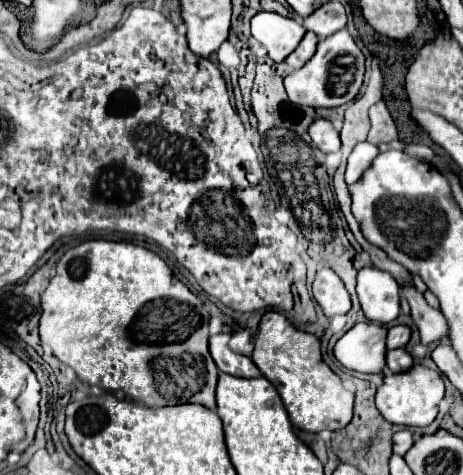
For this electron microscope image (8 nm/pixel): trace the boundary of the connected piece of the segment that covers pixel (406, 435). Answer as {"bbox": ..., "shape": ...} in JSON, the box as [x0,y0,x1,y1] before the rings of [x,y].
{"bbox":[392,430,412,456],"shape":[[[400,430],[392,436],[392,450],[398,456],[404,456],[408,452],[408,448],[412,446],[412,432],[410,430]]]}

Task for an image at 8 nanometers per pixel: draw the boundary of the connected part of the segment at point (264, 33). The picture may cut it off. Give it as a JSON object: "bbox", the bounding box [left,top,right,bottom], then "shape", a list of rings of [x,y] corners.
{"bbox":[252,12,306,62],"shape":[[[260,12],[252,18],[252,36],[268,50],[268,56],[274,62],[286,60],[286,56],[296,50],[304,34],[306,30],[302,24],[276,12]]]}

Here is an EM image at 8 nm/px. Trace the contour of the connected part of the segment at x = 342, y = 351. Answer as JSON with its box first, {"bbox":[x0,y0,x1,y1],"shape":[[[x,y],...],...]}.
{"bbox":[334,322,386,372],"shape":[[[376,322],[354,324],[334,346],[336,360],[348,370],[380,372],[386,366],[386,328]]]}

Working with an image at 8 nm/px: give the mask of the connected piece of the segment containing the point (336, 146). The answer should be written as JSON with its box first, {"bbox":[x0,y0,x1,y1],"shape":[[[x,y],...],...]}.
{"bbox":[308,118,340,152],"shape":[[[316,118],[310,128],[308,128],[308,134],[314,142],[316,148],[320,148],[322,152],[338,152],[340,150],[340,136],[338,136],[338,130],[332,126],[330,120],[324,120],[324,118]]]}

